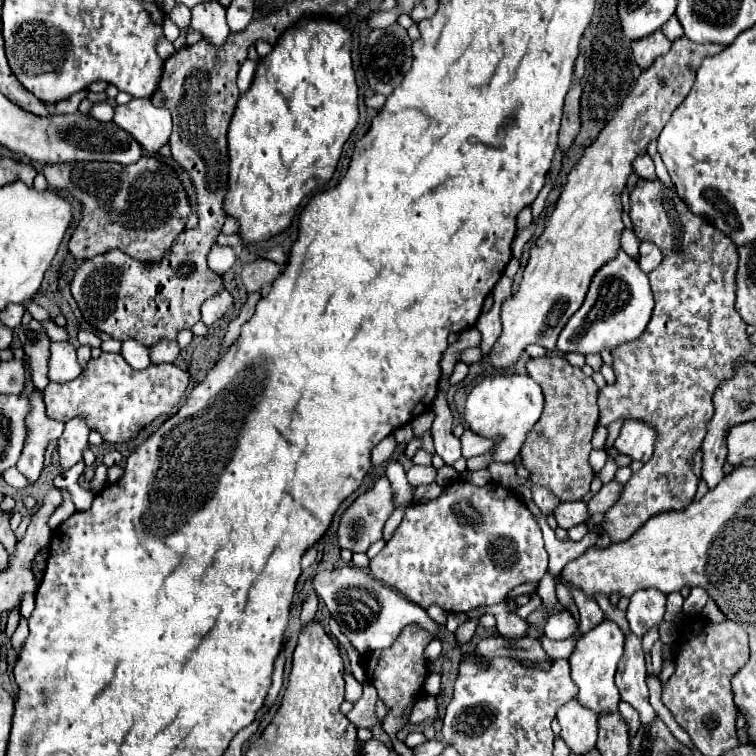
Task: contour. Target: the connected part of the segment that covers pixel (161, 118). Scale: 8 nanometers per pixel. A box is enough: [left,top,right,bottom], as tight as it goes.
[114,99,172,153]

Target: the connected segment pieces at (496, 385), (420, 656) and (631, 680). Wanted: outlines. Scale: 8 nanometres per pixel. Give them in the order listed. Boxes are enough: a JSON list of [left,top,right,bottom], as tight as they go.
[[466,375,544,463],[362,624,434,737],[616,633,656,727]]

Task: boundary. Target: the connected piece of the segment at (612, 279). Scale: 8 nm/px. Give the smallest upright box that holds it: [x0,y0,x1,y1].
[558,251,654,353]

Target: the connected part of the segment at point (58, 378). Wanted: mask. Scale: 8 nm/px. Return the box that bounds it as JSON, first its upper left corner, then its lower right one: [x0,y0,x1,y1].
[48,343,82,383]

